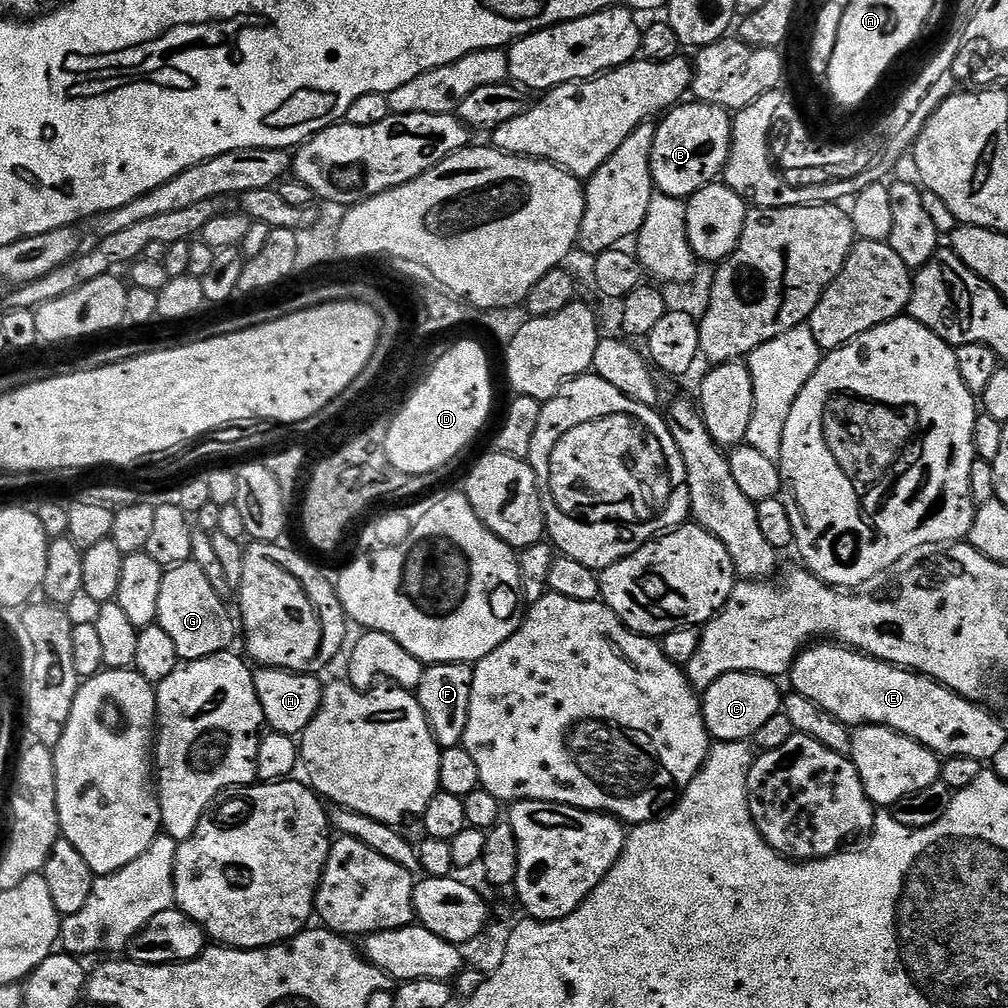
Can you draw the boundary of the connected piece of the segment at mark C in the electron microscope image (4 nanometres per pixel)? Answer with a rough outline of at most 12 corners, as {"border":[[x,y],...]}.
{"border":[[731,672],[703,689],[716,742],[751,741],[781,711],[775,679]]}

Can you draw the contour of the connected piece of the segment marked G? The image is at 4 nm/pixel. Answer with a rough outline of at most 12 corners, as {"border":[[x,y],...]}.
{"border":[[167,569],[157,621],[184,662],[229,651],[238,624],[207,570]]}

